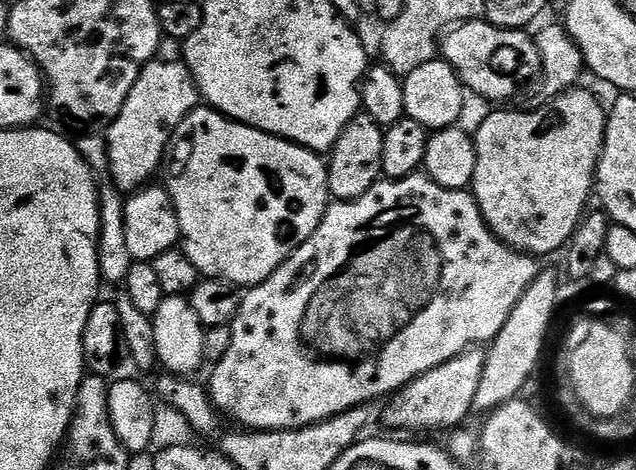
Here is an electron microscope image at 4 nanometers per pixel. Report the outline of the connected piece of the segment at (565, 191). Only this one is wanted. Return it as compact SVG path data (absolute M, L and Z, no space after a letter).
M578 86L552 97L542 108L537 108L534 112L493 112L475 131L477 141L477 161L475 162L475 174L471 191L473 197L477 199L477 205L481 211L481 217L485 219L485 225L497 235L509 248L514 248L517 252L524 252L534 258L542 258L548 252L553 252L556 248L564 249L573 236L573 231L581 223L590 207L589 196L595 192L595 177L597 175L597 159L601 157L601 147L605 141L605 122L607 119L606 109L601 109L601 104L585 89L585 86Z

